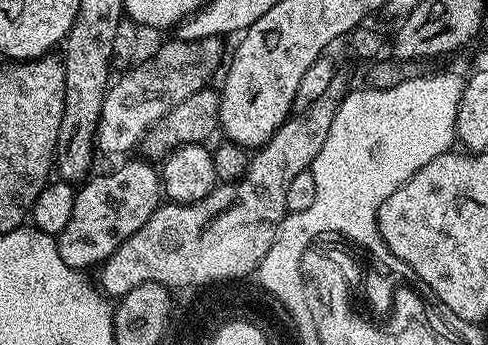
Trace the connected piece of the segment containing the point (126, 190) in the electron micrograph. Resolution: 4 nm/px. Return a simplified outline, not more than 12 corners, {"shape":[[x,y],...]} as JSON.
{"shape":[[127,161],[78,190],[64,265],[98,266],[159,208],[160,170]]}

